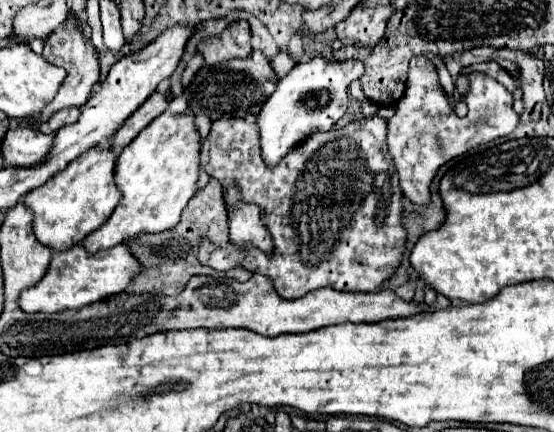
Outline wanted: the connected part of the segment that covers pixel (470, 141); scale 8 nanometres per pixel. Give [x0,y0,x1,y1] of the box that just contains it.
[386,57,520,205]

